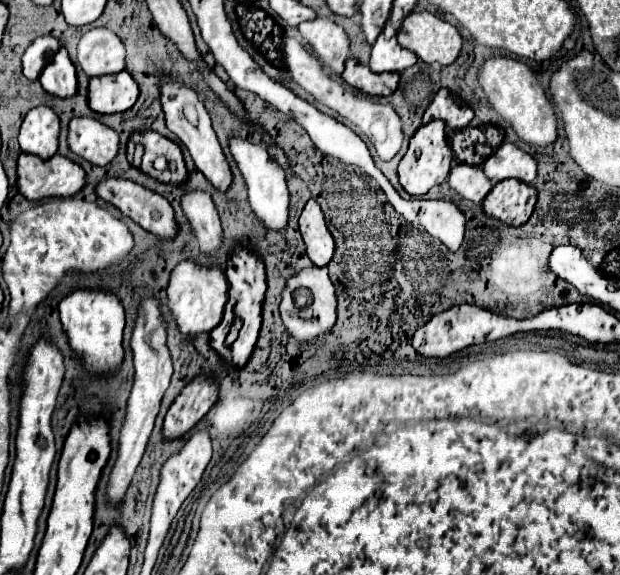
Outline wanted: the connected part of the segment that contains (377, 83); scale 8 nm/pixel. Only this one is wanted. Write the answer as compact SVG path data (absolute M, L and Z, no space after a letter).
M348 59L342 79L366 95L390 95L398 87L400 75L398 73L376 75L366 65L358 63L356 59Z

